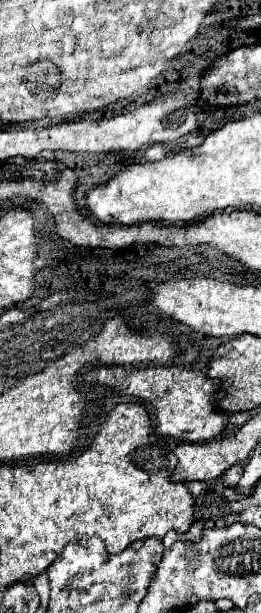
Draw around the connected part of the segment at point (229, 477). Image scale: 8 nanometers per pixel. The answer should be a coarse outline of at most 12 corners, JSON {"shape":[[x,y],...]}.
{"shape":[[242,465],[232,467],[222,475],[226,487],[236,487],[244,473]]}

